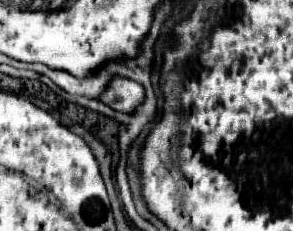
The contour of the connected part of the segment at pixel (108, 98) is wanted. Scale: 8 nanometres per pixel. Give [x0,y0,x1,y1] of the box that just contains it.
[100,76,144,112]

